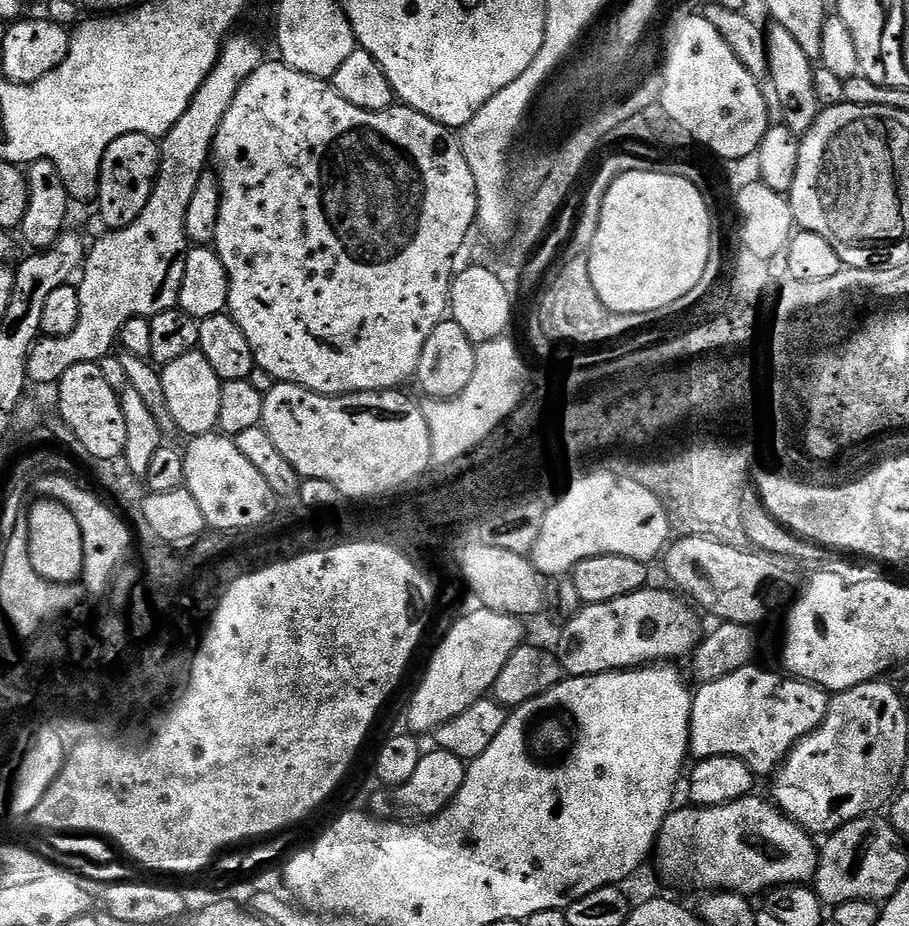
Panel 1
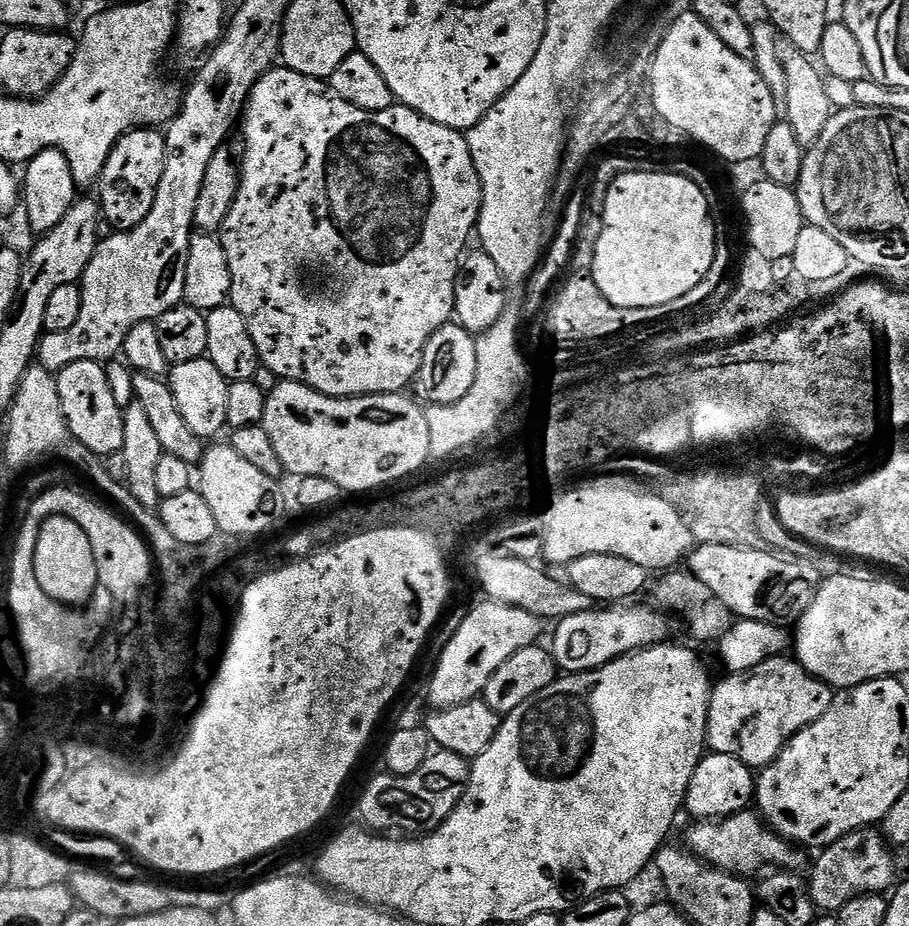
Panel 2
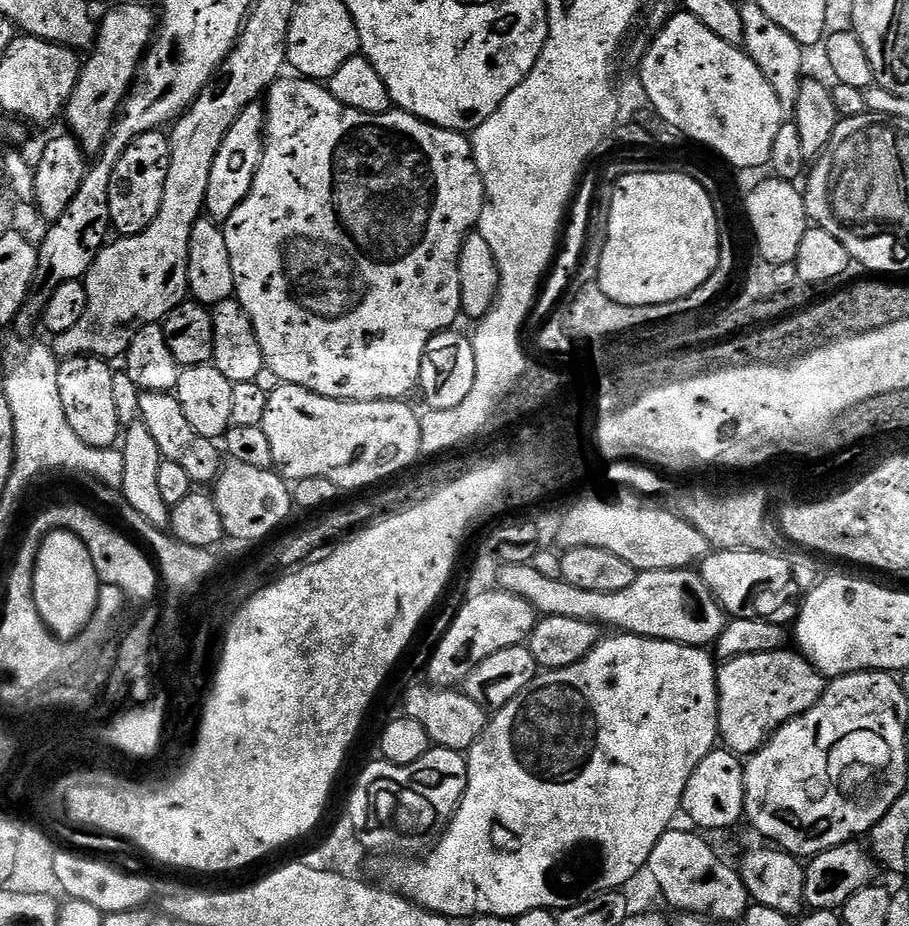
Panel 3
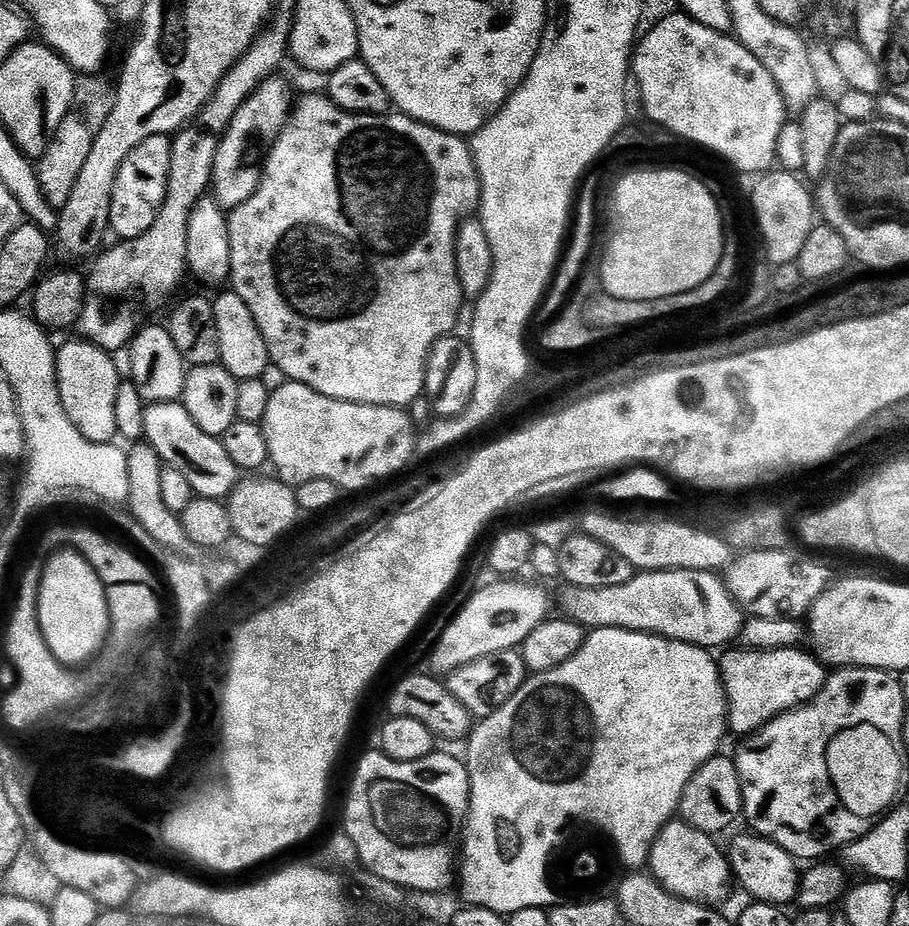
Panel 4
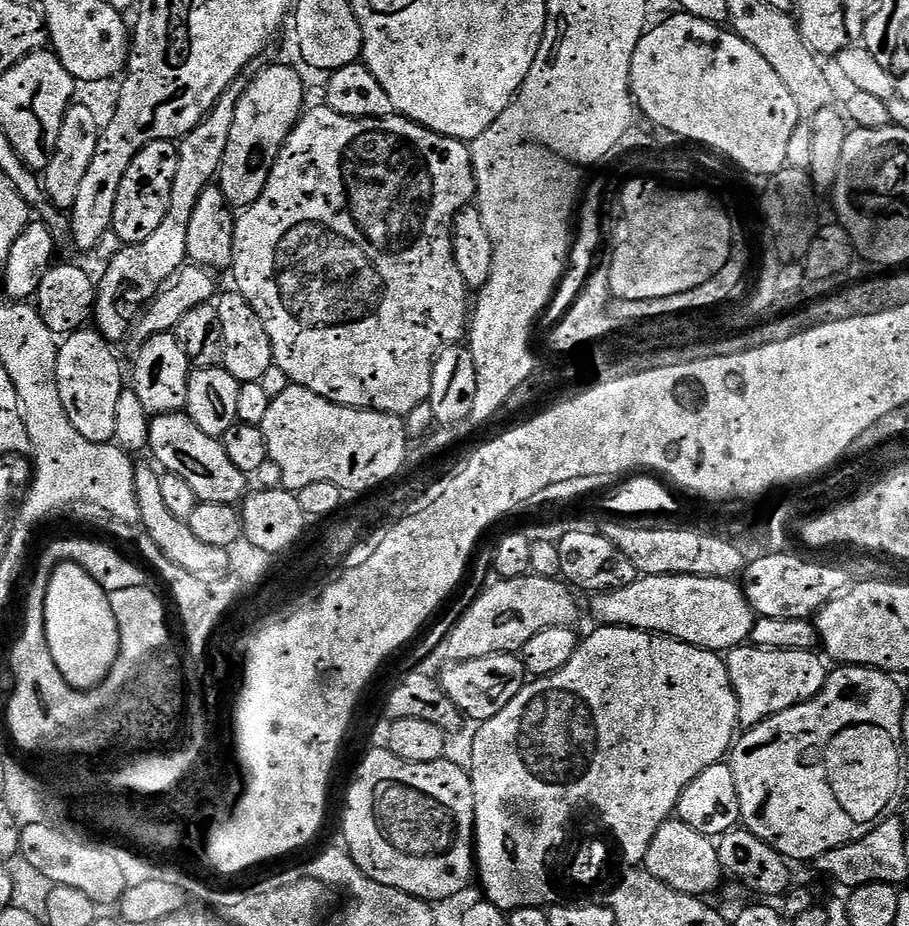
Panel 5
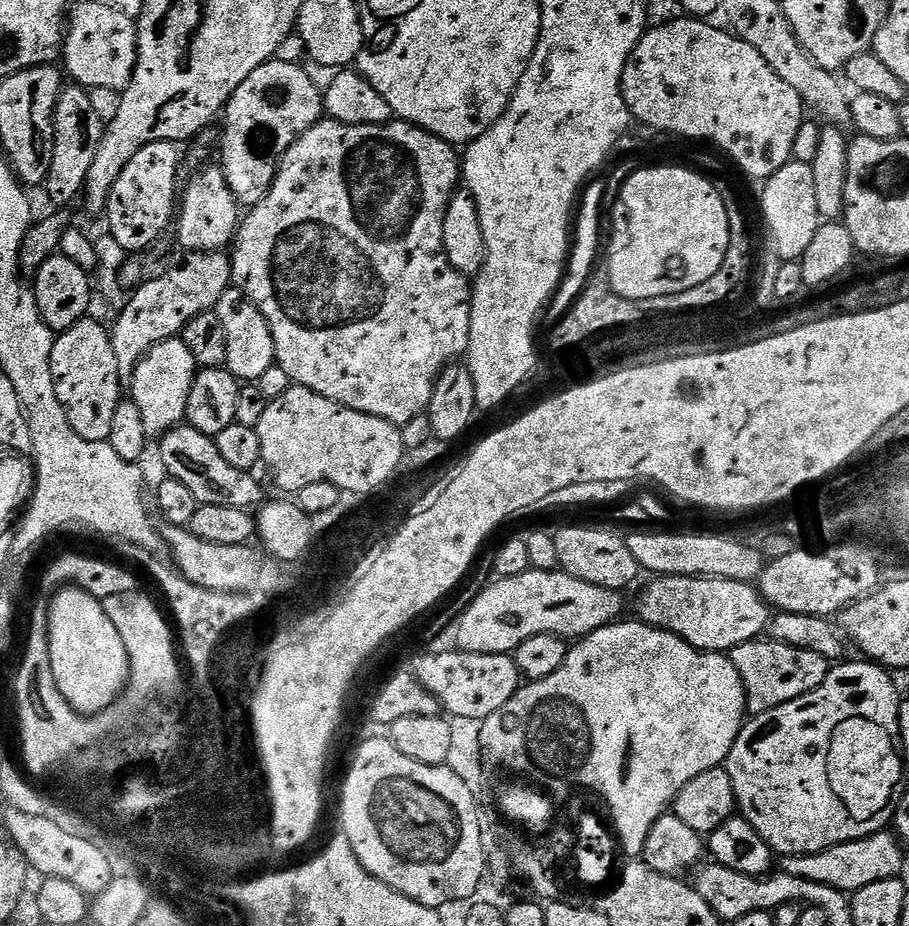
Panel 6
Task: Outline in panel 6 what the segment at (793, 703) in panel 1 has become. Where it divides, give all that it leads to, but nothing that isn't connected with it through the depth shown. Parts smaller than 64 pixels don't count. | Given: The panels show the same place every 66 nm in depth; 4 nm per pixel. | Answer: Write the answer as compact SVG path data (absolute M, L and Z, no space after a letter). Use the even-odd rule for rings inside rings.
M757 638L732 649L730 658L742 678L749 713L774 710L818 686L828 677L830 662L822 654L780 644L771 638Z

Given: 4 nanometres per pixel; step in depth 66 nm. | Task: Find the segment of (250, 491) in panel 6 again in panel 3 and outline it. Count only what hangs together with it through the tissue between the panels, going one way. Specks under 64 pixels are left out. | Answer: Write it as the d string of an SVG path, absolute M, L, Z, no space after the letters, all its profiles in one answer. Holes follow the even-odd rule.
M141 391L138 406L140 407L138 419L144 423L146 430L150 430L154 442L158 442L161 457L174 462L175 465L182 466L192 480L193 485L211 485L219 476L222 467L222 459L220 460L221 449L218 447L217 441L198 434L194 430L194 426L190 426L186 414L182 414L182 406L178 402L176 395L172 392Z

